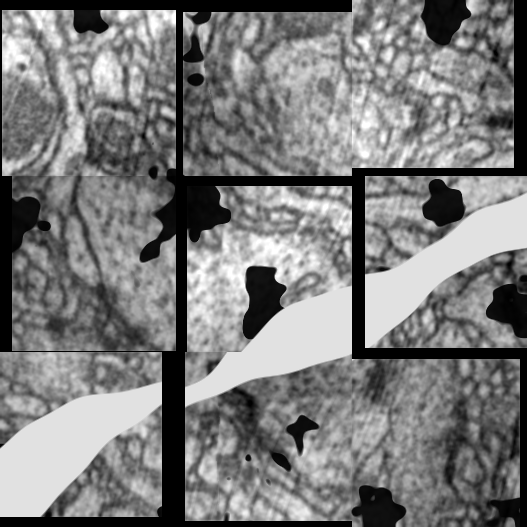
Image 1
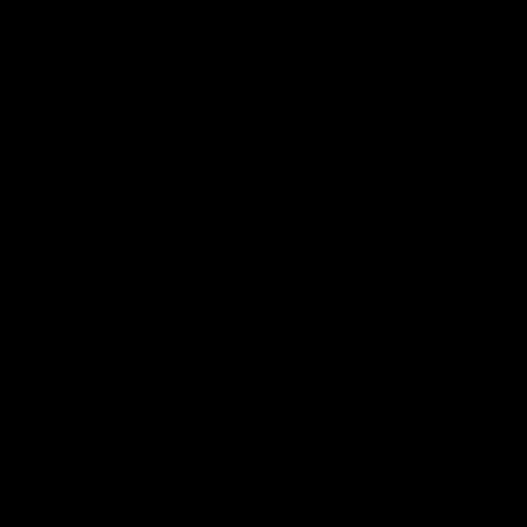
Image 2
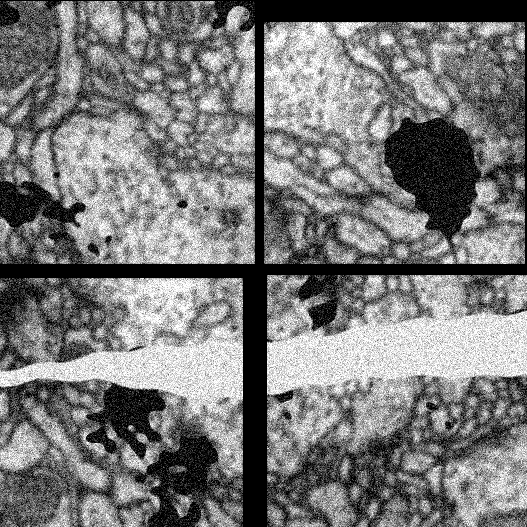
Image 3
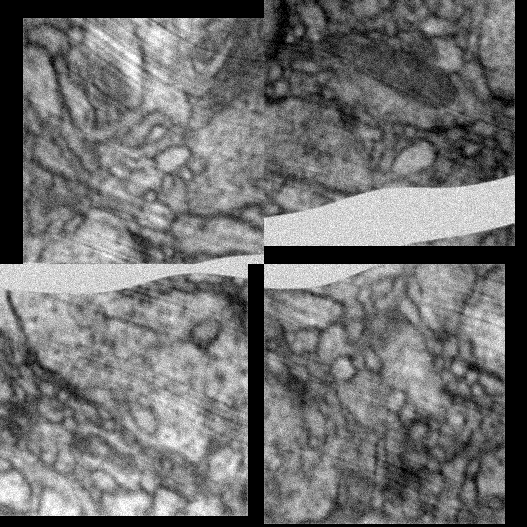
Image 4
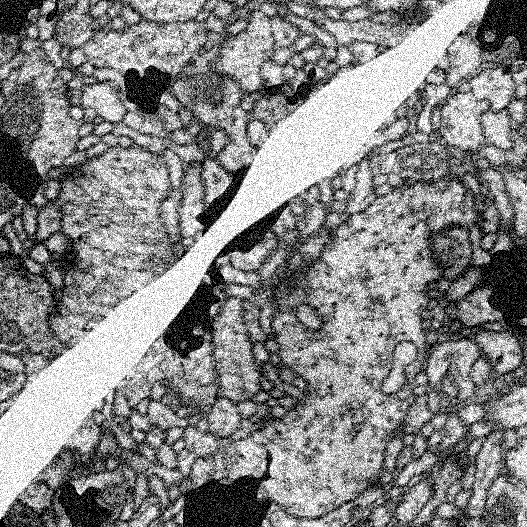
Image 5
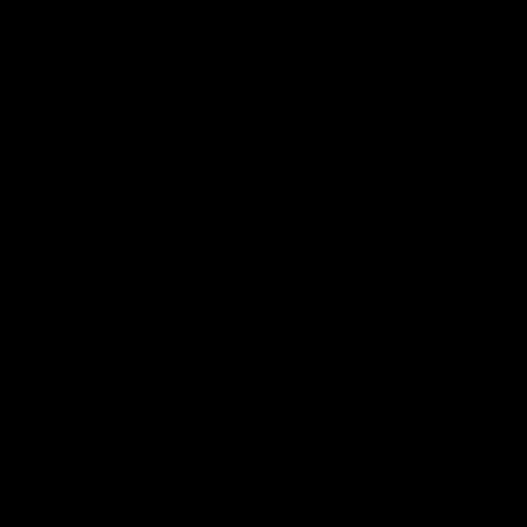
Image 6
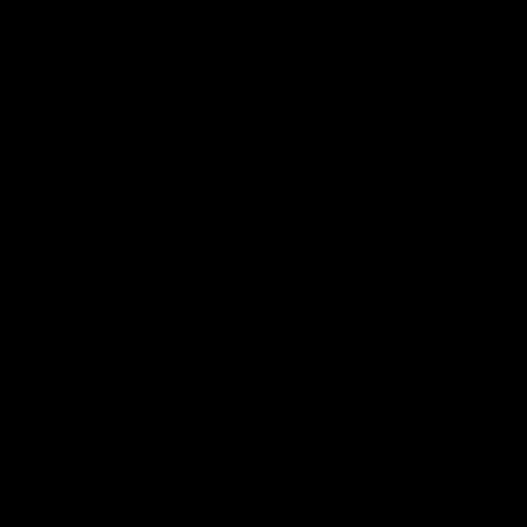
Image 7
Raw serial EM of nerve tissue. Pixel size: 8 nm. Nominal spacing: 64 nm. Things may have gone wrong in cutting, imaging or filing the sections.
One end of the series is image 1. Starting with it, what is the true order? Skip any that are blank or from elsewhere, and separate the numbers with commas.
1, 3, 4, 5

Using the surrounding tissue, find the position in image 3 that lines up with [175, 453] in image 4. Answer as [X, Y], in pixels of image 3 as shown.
[160, 327]

